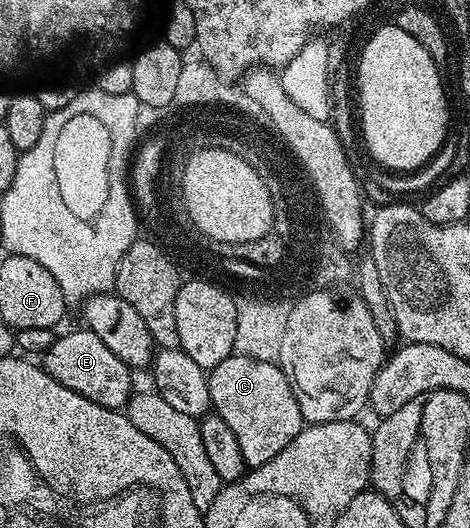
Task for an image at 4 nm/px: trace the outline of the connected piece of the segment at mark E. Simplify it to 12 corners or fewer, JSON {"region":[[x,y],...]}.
{"region":[[88,328],[43,355],[63,388],[128,407],[134,371]]}

